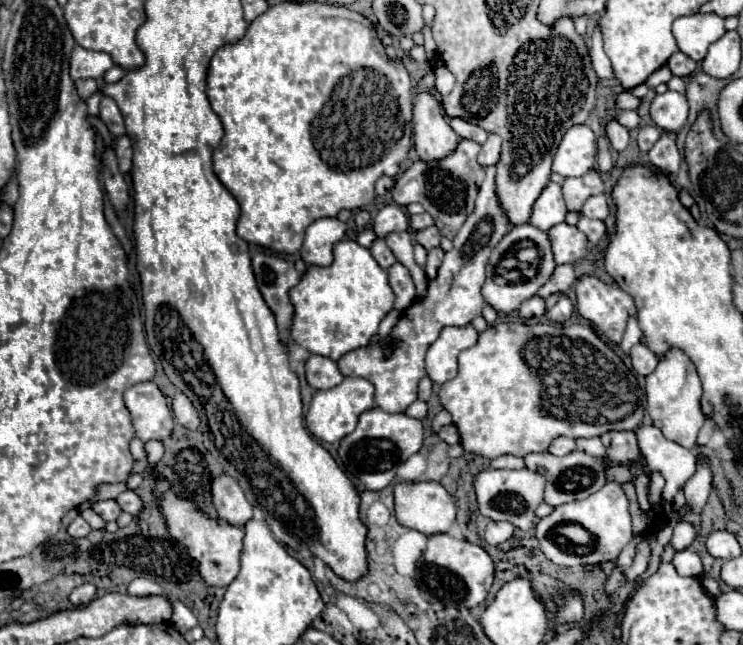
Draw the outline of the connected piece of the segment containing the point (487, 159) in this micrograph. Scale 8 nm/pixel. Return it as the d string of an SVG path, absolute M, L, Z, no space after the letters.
M488 135L486 143L482 145L480 155L478 155L478 161L480 161L482 167L488 167L488 165L496 165L498 163L500 143L502 143L502 139L498 135Z

